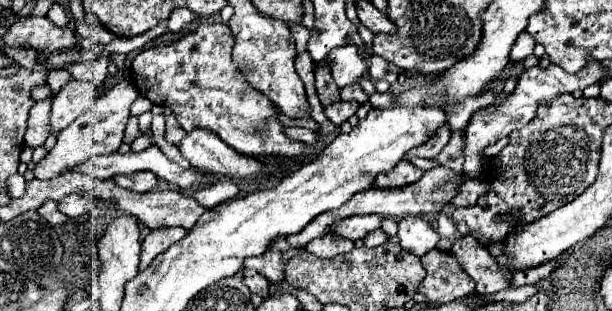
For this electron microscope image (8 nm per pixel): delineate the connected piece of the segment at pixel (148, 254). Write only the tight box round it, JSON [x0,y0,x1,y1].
[139,227,185,271]

